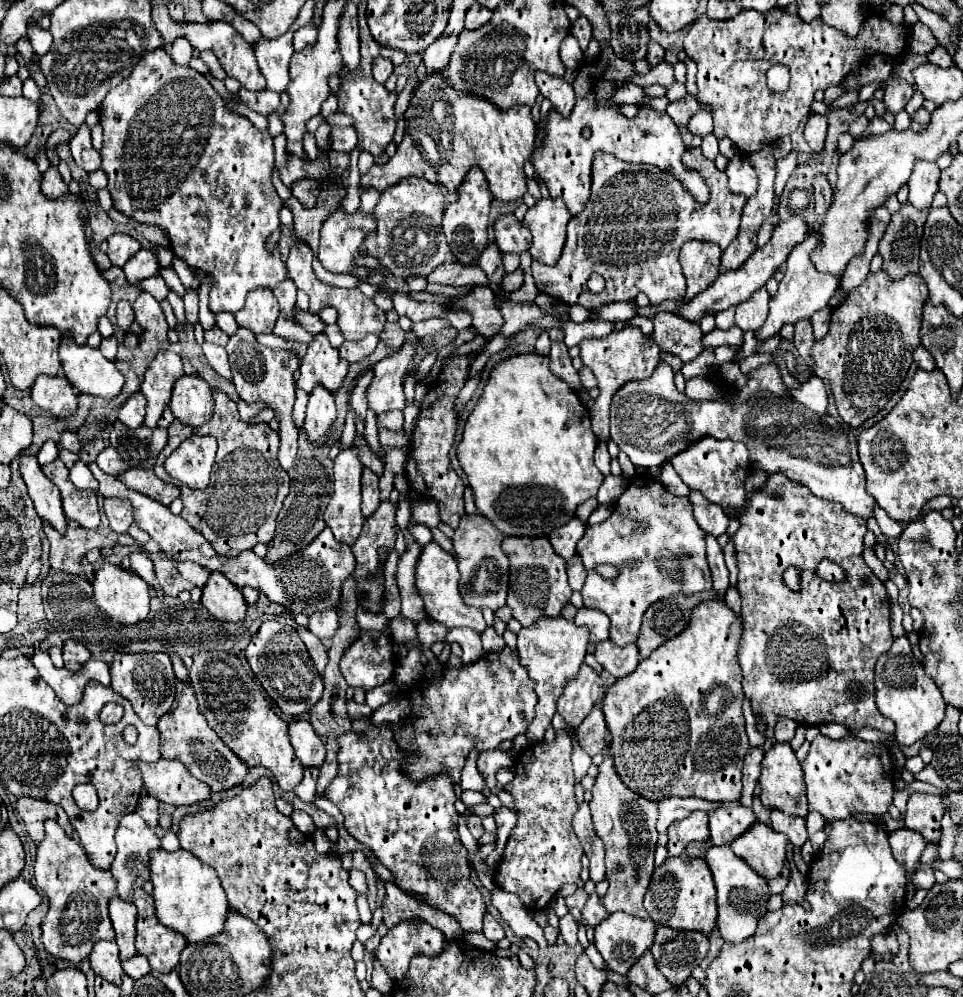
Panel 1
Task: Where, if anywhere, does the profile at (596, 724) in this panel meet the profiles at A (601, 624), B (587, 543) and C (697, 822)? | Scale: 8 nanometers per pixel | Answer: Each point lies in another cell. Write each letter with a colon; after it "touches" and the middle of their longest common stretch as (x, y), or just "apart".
A: apart
B: apart
C: apart

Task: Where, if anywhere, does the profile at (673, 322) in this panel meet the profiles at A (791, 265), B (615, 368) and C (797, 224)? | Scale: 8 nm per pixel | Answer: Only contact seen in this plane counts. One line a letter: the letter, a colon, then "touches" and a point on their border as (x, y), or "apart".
A: apart
B: touches (657, 345)
C: touches (683, 318)

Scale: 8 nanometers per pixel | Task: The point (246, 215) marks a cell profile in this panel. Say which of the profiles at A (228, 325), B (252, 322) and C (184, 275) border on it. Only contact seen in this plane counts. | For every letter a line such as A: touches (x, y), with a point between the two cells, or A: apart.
A: touches (224, 311)
B: touches (248, 294)
C: touches (183, 260)

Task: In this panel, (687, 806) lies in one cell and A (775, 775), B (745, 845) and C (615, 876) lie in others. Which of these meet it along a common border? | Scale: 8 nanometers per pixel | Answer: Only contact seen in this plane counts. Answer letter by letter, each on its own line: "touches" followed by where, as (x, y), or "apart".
A: apart
B: apart
C: touches (657, 818)

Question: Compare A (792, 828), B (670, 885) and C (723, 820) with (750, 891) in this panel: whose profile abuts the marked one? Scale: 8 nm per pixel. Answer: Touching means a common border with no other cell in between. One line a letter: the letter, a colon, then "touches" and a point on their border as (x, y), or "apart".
A: apart
B: touches (715, 889)
C: touches (720, 845)

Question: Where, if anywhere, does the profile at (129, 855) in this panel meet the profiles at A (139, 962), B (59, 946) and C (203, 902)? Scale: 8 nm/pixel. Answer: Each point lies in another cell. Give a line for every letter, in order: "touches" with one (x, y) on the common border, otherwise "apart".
A: apart
B: touches (114, 881)
C: touches (149, 857)

